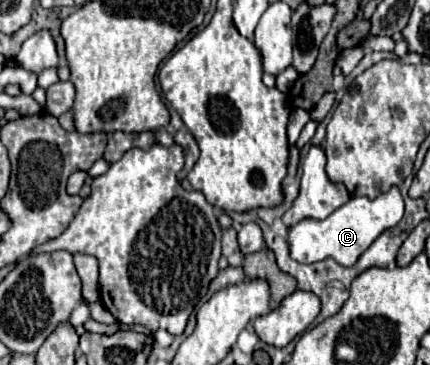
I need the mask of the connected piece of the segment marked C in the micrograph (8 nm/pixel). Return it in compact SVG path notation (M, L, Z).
M393 186L387 194L369 200L367 196L353 196L343 206L339 206L325 220L305 218L289 228L289 254L293 260L311 264L325 258L333 258L343 266L353 266L357 258L371 246L371 242L387 228L393 228L403 218L403 196L397 186Z

